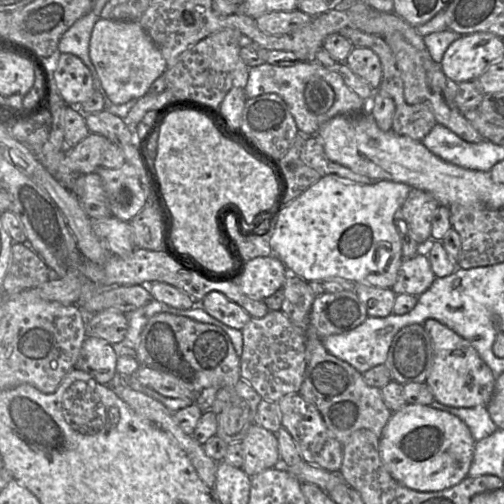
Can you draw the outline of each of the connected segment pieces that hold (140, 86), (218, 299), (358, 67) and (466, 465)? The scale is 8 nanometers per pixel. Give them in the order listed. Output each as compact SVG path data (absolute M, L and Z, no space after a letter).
M100 18L91 33L89 56L99 76L103 96L113 104L124 104L141 98L168 68L149 35L139 24L132 21Z
M217 291L209 292L202 299L201 308L213 318L237 330L241 330L251 319L243 308Z
M354 47L345 64L376 91L382 80L382 66L378 55L369 48Z
M406 404L391 414L382 430L379 453L385 470L402 485L420 492L435 492L450 488L468 476L475 443L468 426L457 416L429 405Z

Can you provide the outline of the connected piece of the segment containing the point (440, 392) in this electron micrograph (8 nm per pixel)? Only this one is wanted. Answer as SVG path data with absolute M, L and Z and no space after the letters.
M427 319L422 325L432 343L432 366L426 384L434 399L456 408L487 407L494 394L497 376L476 349L469 341L435 319Z

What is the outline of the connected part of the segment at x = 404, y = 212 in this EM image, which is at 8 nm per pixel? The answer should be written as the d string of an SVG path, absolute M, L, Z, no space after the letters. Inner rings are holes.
M412 188L400 210L395 215L403 218L418 243L431 237L432 220L440 203L429 192Z

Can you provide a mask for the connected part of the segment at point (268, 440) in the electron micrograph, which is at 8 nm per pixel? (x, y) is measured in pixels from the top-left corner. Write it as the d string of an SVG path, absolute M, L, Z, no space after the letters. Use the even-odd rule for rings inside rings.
M253 424L241 443L243 450L241 469L249 477L279 466L280 456L275 433Z

